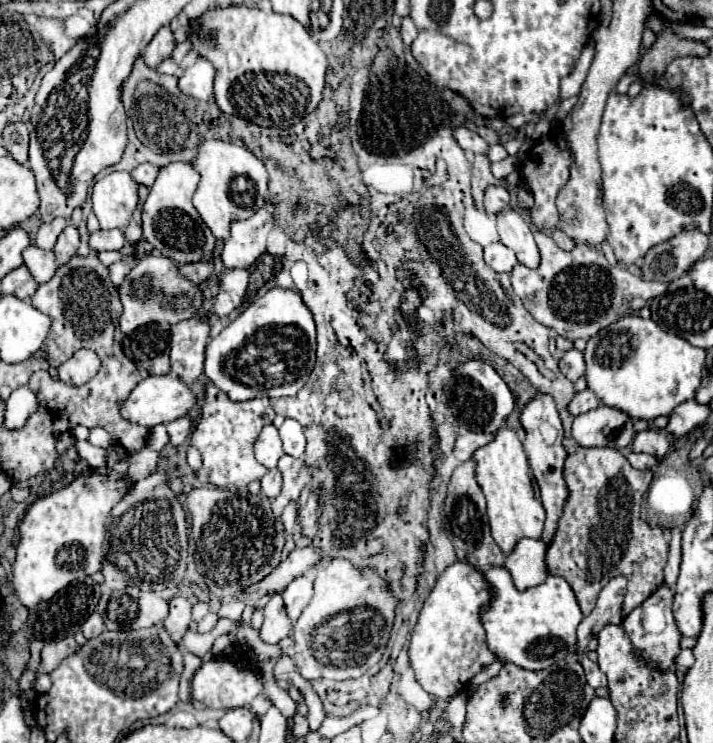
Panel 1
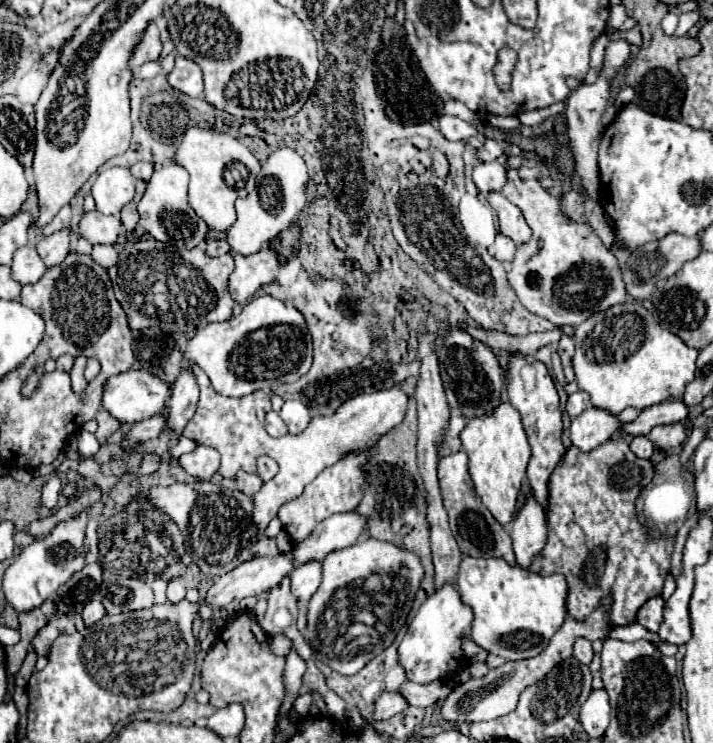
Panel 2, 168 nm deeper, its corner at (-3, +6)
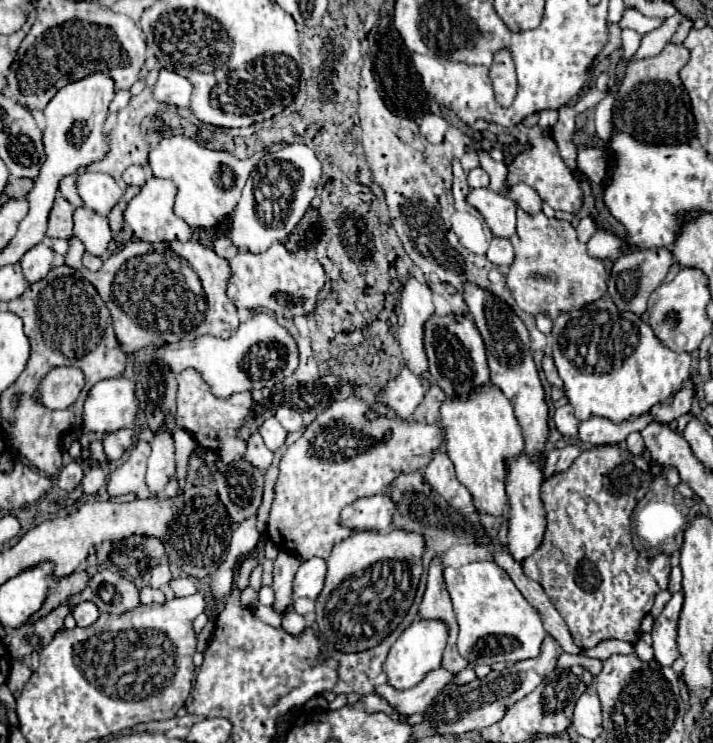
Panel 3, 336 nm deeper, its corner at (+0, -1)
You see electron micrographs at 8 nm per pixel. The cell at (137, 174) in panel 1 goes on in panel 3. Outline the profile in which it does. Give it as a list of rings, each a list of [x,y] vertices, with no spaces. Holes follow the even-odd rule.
[[[130,166],[126,168],[126,172],[122,174],[122,180],[124,184],[136,184],[136,186],[142,186],[146,182],[146,172],[142,166]]]

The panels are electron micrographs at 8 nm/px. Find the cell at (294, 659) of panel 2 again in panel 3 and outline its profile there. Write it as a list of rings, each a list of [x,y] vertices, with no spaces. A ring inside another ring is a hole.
[[[288,608],[282,616],[282,628],[288,634],[294,634],[294,638],[298,638],[298,634],[302,634],[302,630],[306,630],[306,620],[302,616],[298,616],[292,608]]]

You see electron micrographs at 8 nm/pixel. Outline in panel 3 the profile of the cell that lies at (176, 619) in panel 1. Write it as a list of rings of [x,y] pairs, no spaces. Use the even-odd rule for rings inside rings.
[[[168,562],[152,568],[152,580],[150,580],[150,586],[152,588],[158,588],[166,594],[166,600],[172,600],[174,598],[174,592],[170,588],[170,582],[172,582],[172,576],[170,576],[170,570],[168,570]]]

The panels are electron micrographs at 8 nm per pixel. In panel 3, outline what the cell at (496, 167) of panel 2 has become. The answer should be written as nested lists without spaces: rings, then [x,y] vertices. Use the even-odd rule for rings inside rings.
[[[474,168],[468,172],[468,184],[470,188],[486,188],[490,182],[488,174],[482,170],[482,168]]]

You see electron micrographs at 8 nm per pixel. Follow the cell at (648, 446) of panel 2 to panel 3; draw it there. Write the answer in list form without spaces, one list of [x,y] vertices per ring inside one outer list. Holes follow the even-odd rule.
[[[634,432],[634,434],[630,434],[628,438],[626,438],[626,446],[628,446],[628,450],[634,454],[634,456],[642,456],[644,454],[644,442],[642,442],[642,436],[638,434],[638,432]]]

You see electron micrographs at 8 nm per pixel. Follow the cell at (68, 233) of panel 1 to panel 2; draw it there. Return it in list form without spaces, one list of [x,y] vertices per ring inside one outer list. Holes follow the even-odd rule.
[[[65,229],[65,231],[57,231],[57,233],[49,235],[49,237],[41,237],[35,243],[35,249],[37,249],[39,257],[43,259],[43,263],[47,267],[63,263],[63,259],[69,253],[69,231]]]

